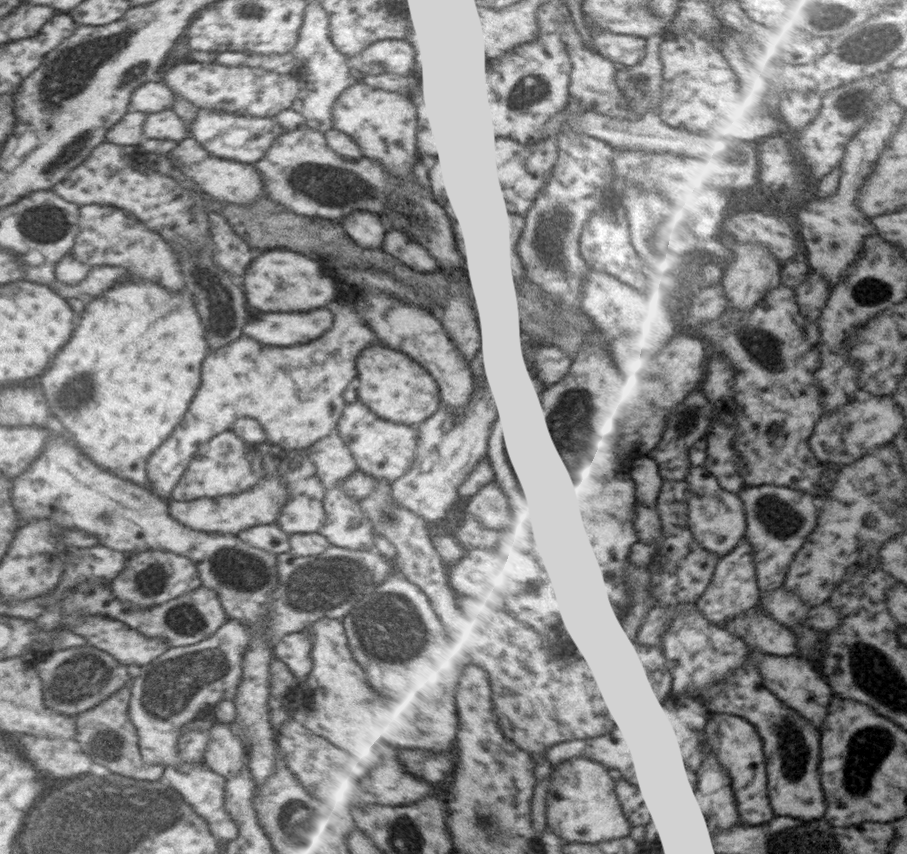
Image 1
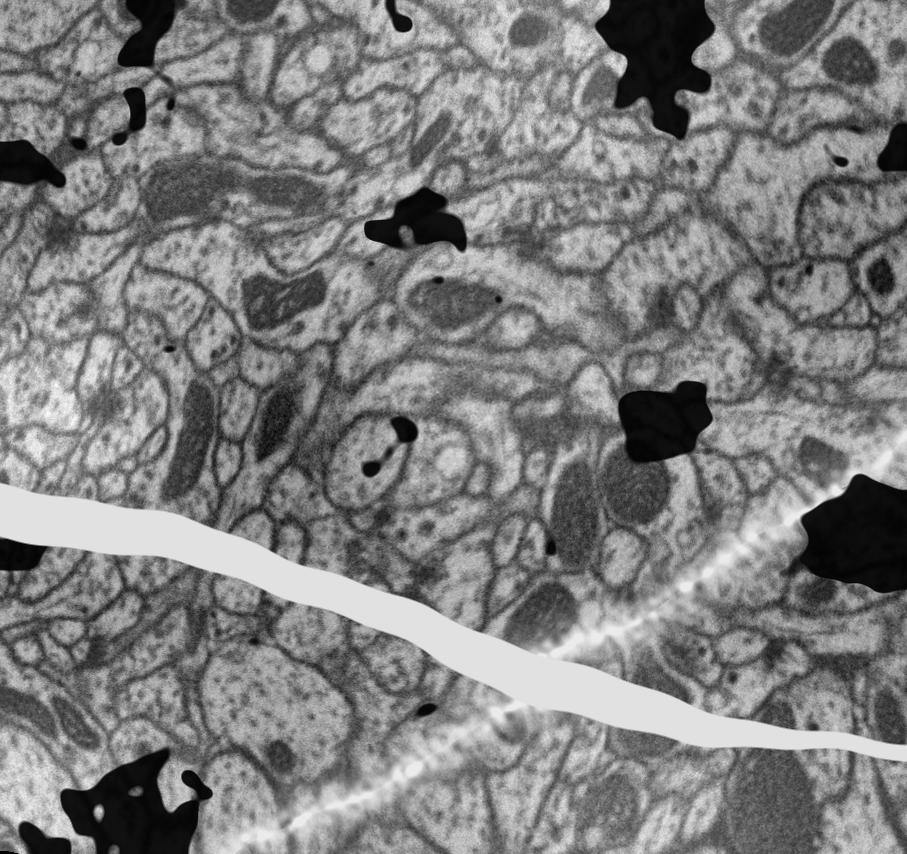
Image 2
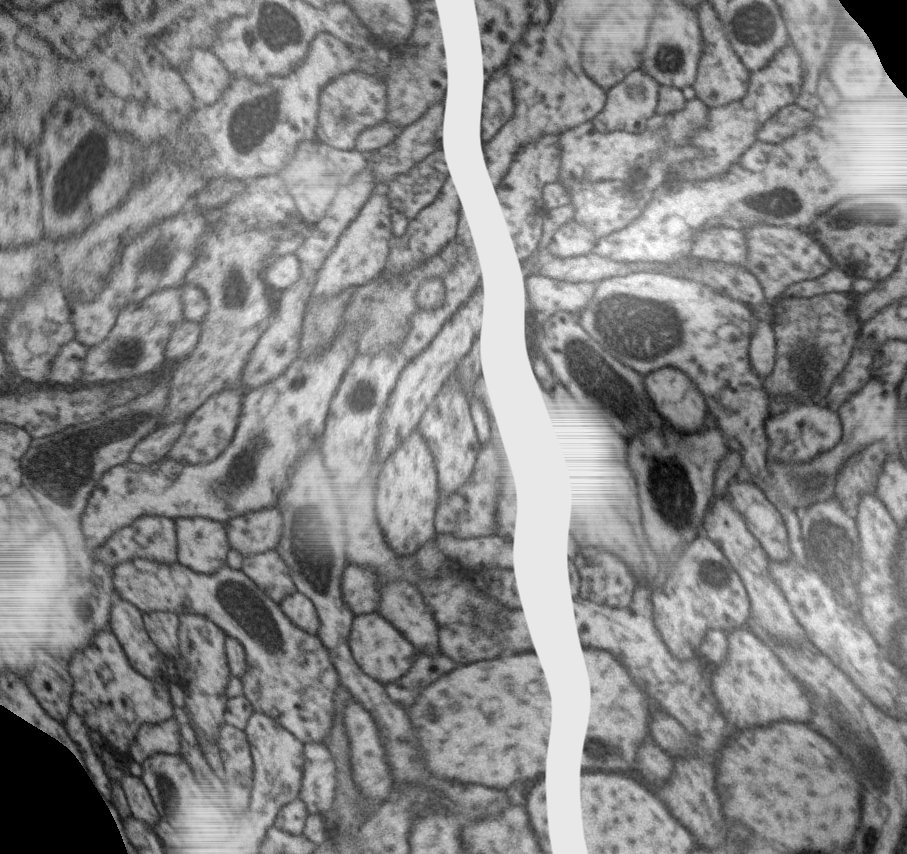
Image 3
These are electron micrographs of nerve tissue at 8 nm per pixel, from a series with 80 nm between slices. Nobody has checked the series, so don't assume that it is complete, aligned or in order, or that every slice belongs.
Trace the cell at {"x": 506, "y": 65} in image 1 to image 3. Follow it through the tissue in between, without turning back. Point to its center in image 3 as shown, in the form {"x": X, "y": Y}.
{"x": 152, "y": 537}

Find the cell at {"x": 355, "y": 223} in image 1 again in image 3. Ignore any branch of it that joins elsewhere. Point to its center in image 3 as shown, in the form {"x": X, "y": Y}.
{"x": 298, "y": 608}

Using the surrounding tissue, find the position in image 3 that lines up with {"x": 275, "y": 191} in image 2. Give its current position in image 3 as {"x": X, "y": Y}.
{"x": 125, "y": 426}

